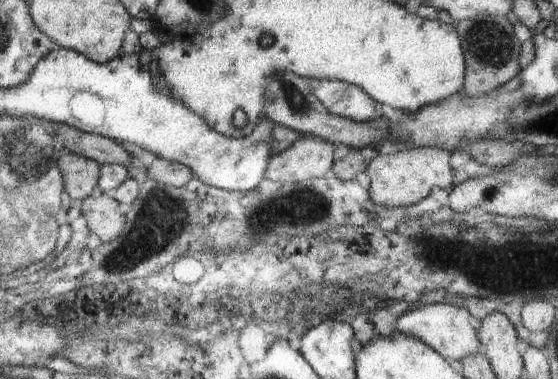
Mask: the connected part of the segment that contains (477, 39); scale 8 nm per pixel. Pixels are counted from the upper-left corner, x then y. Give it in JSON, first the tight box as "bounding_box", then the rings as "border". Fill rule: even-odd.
{"bounding_box":[454,16,520,97],"border":[[[473,16],[454,22],[454,27],[464,53],[463,90],[467,97],[496,90],[518,74],[520,42],[515,38],[513,26],[505,16]]]}

